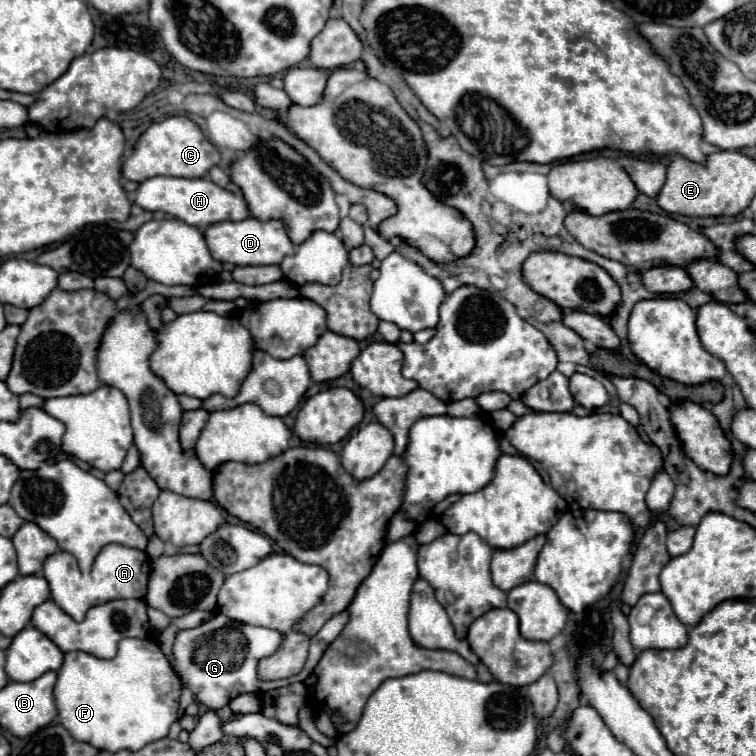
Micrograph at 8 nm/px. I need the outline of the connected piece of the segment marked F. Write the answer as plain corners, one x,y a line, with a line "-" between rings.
125,637
119,641
119,651
113,659
99,659
83,651
65,653
65,661
57,671
57,683
53,689
59,721
69,729
69,733
83,743
91,743
101,751
137,751
147,743
163,739
169,733
171,723
177,719
181,679
169,665
167,657
159,649
159,643
153,637
135,639

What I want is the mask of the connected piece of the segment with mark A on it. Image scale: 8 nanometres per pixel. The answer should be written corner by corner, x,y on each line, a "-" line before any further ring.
109,543
101,549
101,553
95,557
93,563
93,571
101,571
101,577
93,577
93,583
87,583
87,579
81,575
77,561
71,553
67,551
57,551
53,553
53,557
49,557
49,561
45,561
45,569
43,569
43,577
49,581
49,589
51,589
51,599
65,611
69,613
69,617
73,617
75,621
81,621
87,613
89,607
93,605
101,605
105,601
113,601
113,599
143,599
147,593
147,581
149,581
149,557
145,551
141,549
133,549
127,545
117,545
117,543

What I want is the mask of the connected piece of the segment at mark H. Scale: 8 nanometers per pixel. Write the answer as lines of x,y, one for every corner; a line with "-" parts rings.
151,177
143,181
137,189
135,203
147,211
163,211
171,217
185,221
193,227
209,227
219,221
243,221
249,217
247,203
243,197
233,195
227,189
221,189
213,181
205,179
183,179
183,177

